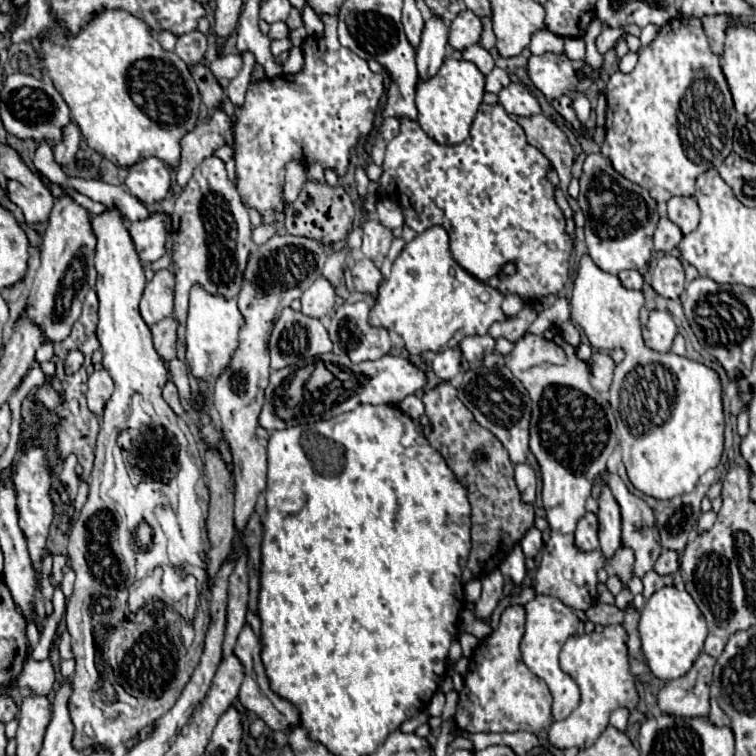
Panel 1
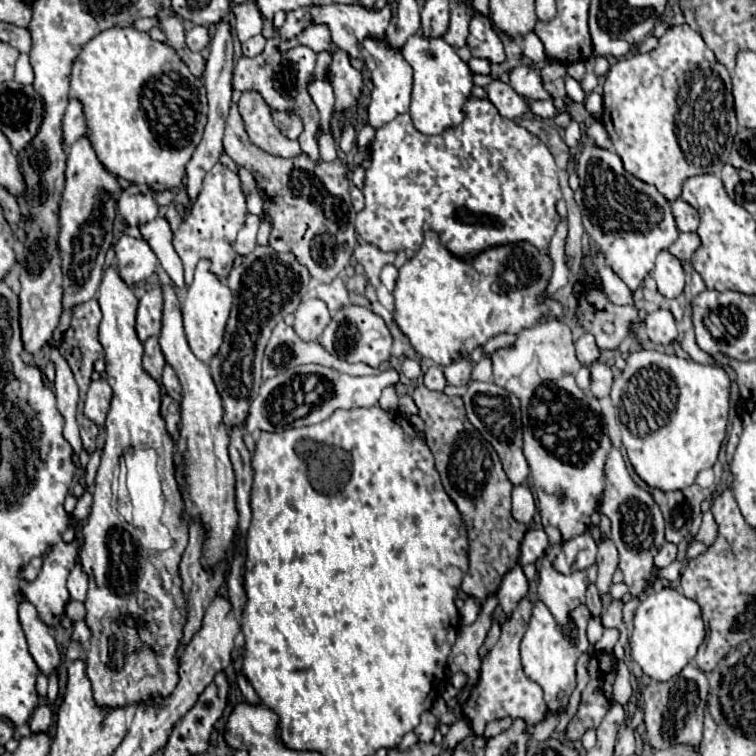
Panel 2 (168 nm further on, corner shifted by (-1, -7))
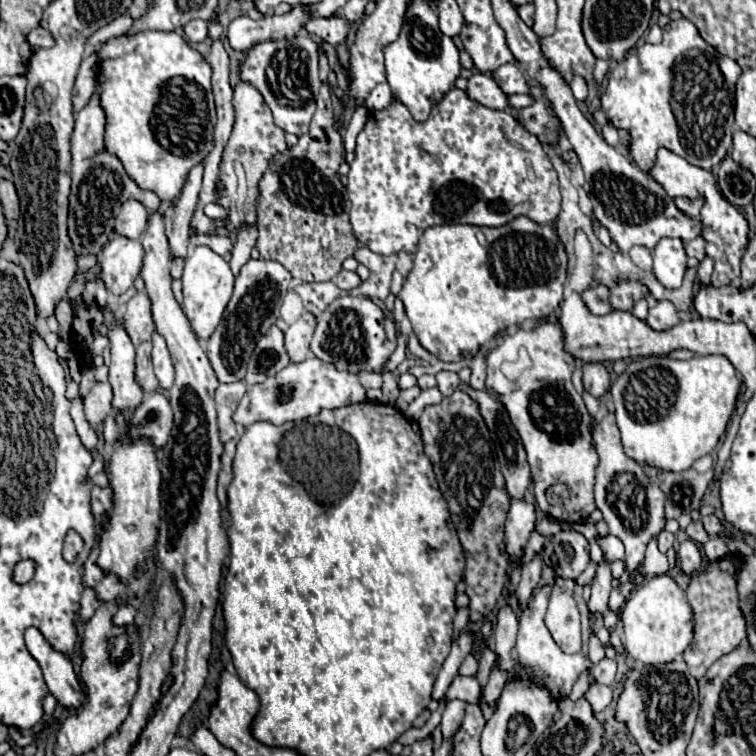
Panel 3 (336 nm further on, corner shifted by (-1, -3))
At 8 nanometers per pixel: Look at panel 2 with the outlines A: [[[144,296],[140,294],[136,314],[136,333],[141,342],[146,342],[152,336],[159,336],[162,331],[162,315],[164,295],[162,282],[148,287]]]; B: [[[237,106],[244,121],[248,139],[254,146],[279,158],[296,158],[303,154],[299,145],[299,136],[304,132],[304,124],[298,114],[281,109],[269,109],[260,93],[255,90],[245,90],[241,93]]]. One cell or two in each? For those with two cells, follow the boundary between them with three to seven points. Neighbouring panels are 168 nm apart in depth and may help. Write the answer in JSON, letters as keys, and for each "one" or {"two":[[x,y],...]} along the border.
{"A":"one","B":{"two":[[271,109],[270,118],[274,126],[287,138],[298,141]]}}

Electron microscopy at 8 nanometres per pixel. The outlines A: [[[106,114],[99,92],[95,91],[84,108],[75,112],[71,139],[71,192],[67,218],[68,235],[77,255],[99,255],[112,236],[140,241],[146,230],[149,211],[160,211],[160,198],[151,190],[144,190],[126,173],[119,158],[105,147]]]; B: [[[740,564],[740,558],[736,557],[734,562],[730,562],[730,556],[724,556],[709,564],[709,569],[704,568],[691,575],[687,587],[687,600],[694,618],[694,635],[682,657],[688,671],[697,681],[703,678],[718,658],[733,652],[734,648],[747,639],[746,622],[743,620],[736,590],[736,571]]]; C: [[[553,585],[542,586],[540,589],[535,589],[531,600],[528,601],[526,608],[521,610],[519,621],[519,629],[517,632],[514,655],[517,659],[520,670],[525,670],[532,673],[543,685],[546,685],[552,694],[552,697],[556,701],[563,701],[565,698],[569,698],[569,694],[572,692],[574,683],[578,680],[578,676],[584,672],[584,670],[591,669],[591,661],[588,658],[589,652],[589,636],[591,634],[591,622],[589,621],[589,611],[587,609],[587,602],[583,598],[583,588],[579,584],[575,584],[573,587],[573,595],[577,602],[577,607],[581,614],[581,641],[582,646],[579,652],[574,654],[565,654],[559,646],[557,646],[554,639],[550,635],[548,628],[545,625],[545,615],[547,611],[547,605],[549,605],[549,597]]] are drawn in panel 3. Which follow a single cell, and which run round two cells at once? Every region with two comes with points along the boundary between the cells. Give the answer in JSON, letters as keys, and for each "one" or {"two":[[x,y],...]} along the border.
{"A":{"two":[[148,211],[137,199],[128,199],[115,215],[113,226],[115,234]]},"B":"one","C":"one"}

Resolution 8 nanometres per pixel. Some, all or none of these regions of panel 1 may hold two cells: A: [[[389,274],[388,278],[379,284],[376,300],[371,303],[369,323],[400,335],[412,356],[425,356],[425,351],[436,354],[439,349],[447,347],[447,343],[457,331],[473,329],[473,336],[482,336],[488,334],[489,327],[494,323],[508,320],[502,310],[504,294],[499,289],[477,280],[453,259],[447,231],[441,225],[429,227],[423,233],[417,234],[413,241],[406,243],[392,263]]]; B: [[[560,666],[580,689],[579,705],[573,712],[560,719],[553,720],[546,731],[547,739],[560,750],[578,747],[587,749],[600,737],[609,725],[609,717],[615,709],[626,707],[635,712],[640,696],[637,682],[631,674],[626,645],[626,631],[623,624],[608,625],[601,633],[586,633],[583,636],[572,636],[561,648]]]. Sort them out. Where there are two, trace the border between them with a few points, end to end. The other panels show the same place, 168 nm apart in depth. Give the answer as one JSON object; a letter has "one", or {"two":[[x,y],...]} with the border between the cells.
{"A":"one","B":"one"}

